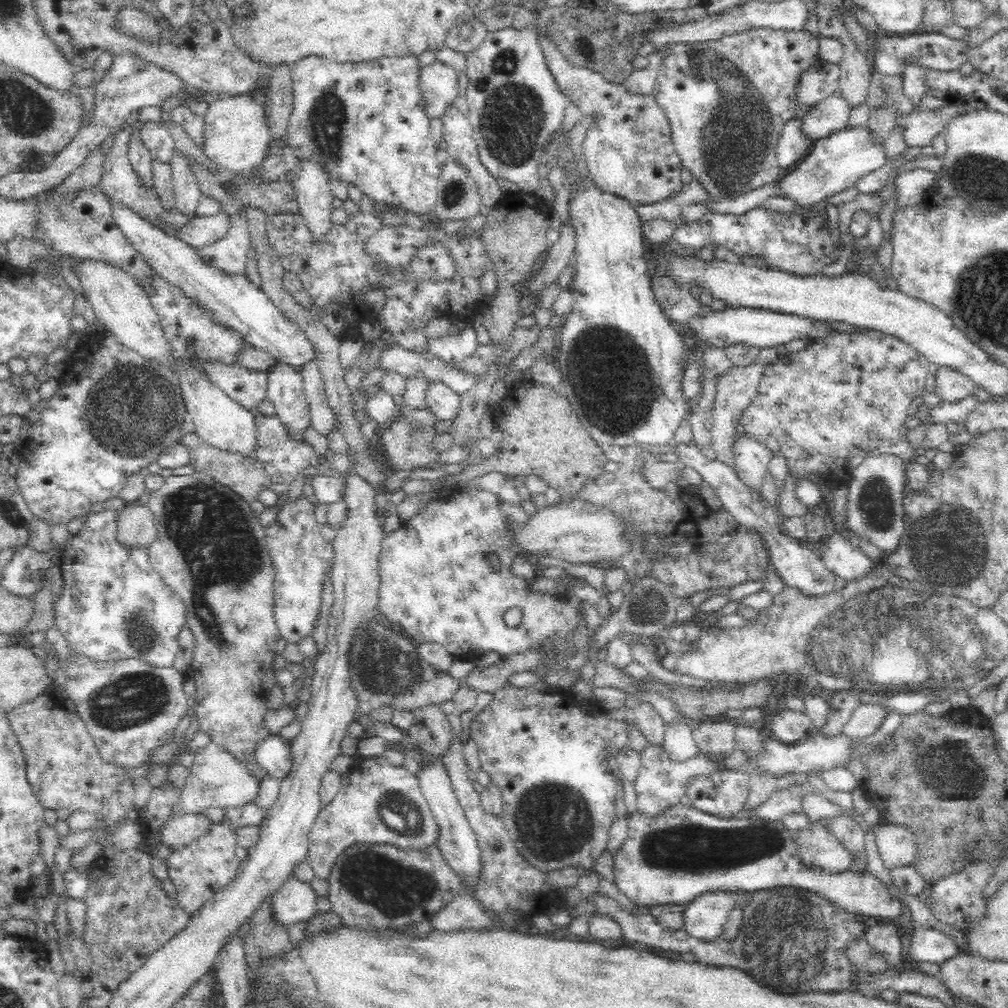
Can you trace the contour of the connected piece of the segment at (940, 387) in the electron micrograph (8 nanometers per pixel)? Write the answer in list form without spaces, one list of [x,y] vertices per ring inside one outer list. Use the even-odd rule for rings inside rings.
[[[939,366],[934,375],[934,393],[945,402],[960,401],[971,395],[975,388],[969,383],[968,377],[949,366]]]

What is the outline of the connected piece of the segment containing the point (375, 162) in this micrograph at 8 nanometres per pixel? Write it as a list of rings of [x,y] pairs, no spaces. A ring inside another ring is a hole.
[[[384,55],[372,60],[358,60],[358,62],[336,63],[322,57],[306,57],[298,61],[290,68],[290,76],[293,84],[293,111],[288,125],[287,140],[284,148],[292,153],[297,165],[312,161],[320,165],[320,169],[327,174],[329,180],[342,183],[342,186],[356,185],[362,191],[366,201],[374,200],[376,203],[385,203],[394,207],[400,207],[416,215],[432,213],[437,198],[437,183],[439,174],[443,169],[443,163],[436,159],[438,150],[436,142],[430,133],[430,117],[427,113],[427,101],[423,95],[423,63],[420,55]]]

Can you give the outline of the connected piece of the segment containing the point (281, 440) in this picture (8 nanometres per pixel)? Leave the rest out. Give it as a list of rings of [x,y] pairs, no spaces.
[[[259,413],[255,418],[255,428],[257,430],[258,461],[263,465],[266,475],[270,477],[271,484],[290,484],[292,480],[302,477],[304,468],[316,467],[320,463],[321,459],[317,457],[307,441],[288,438],[276,415],[264,416]]]

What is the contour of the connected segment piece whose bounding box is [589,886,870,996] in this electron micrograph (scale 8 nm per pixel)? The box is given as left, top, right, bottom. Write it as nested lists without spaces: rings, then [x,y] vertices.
[[[776,886],[772,889],[765,889],[757,891],[756,893],[752,893],[748,898],[748,902],[746,902],[744,905],[743,922],[740,922],[740,929],[736,932],[736,935],[732,939],[720,936],[716,939],[710,940],[709,942],[690,938],[688,937],[688,934],[683,932],[682,929],[664,928],[664,926],[661,926],[658,924],[658,922],[656,922],[656,920],[649,914],[647,909],[640,908],[640,913],[632,917],[624,910],[622,910],[612,899],[605,897],[602,894],[597,893],[589,899],[592,899],[598,903],[598,911],[601,913],[601,915],[609,915],[616,923],[620,924],[620,927],[622,927],[622,933],[624,933],[624,939],[632,941],[632,943],[638,942],[640,944],[645,944],[648,949],[658,948],[658,950],[672,950],[672,952],[680,953],[692,952],[698,963],[710,966],[734,967],[740,969],[746,974],[749,974],[753,979],[755,979],[756,982],[762,984],[762,986],[768,987],[777,993],[794,994],[794,996],[802,993],[838,993],[842,991],[860,993],[861,990],[864,990],[864,985],[866,985],[866,988],[869,985],[869,982],[867,982],[866,973],[855,966],[854,958],[851,958],[850,950],[851,946],[855,945],[856,942],[863,941],[866,938],[866,934],[868,934],[868,930],[870,928],[866,928],[862,922],[858,922],[858,918],[856,918],[857,913],[851,913],[847,910],[844,910],[843,908],[836,906],[836,904],[832,903],[832,900],[828,899],[828,896],[818,891],[812,891],[804,887]]]

